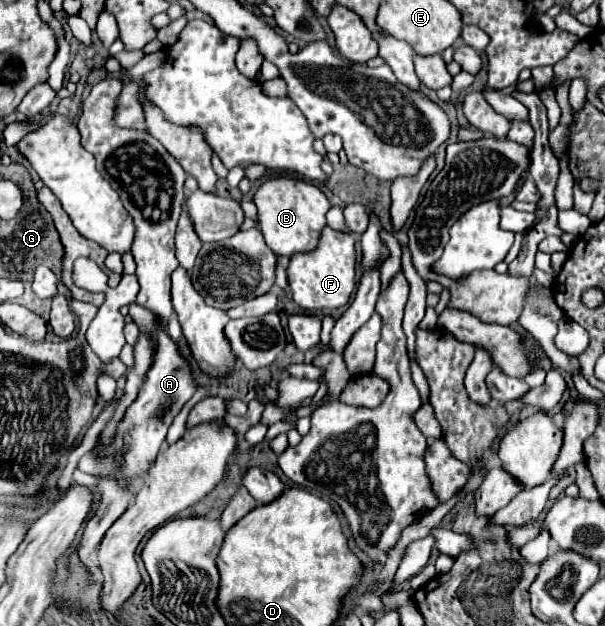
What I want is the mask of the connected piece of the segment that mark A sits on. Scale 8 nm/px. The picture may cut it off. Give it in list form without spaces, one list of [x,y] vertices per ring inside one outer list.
[[[160,331],[156,357],[148,373],[148,381],[144,383],[140,397],[128,407],[128,413],[120,423],[120,433],[116,433],[116,445],[112,445],[112,449],[108,449],[108,457],[104,457],[106,465],[100,465],[100,461],[96,461],[92,453],[86,453],[80,459],[78,469],[90,475],[116,475],[118,479],[124,481],[134,481],[136,477],[144,475],[150,463],[156,459],[156,453],[162,441],[166,439],[166,431],[172,425],[172,419],[180,413],[184,403],[194,393],[196,393],[196,385],[190,373],[190,365],[180,357],[176,343],[164,331]]]

